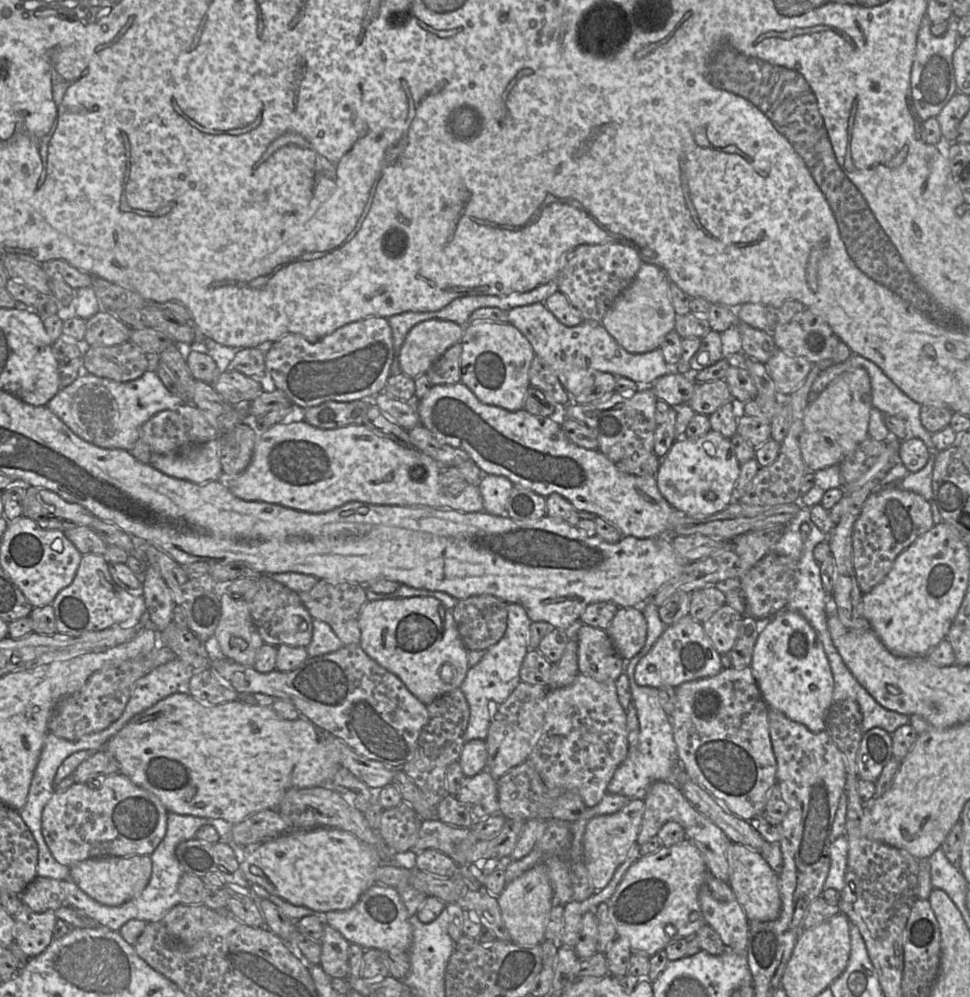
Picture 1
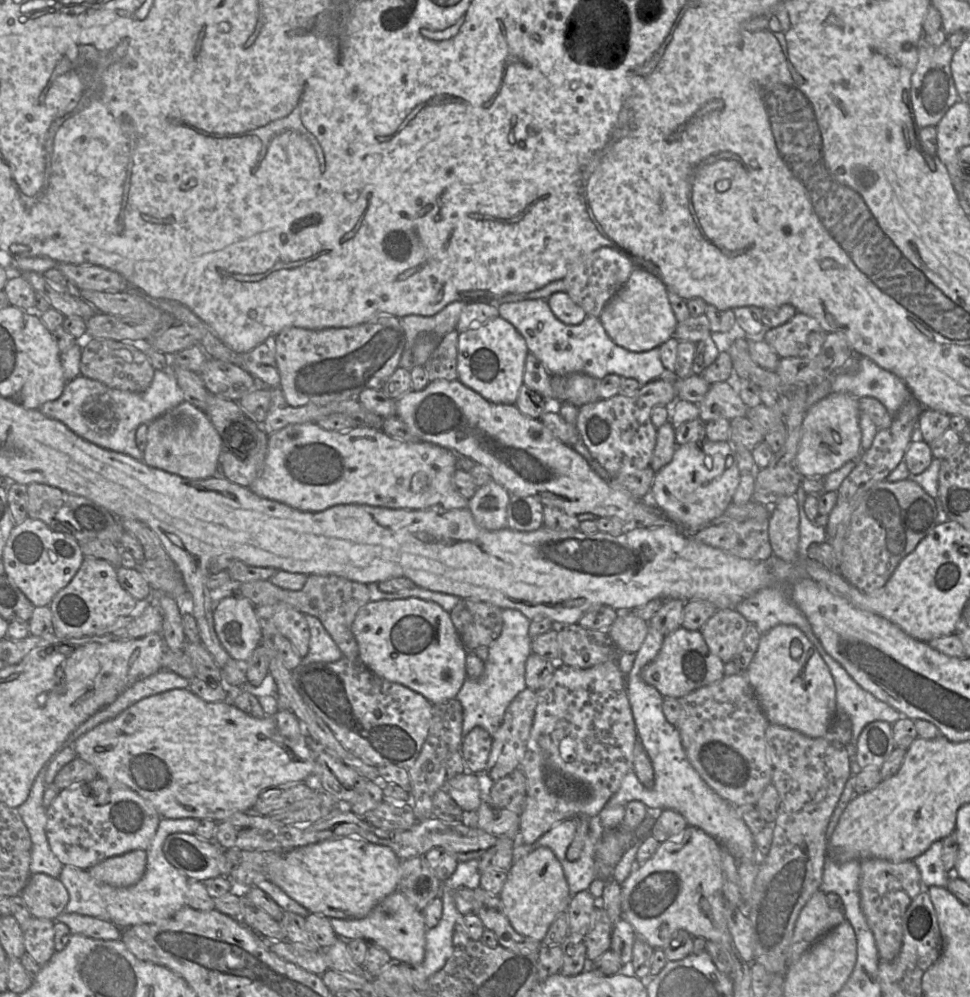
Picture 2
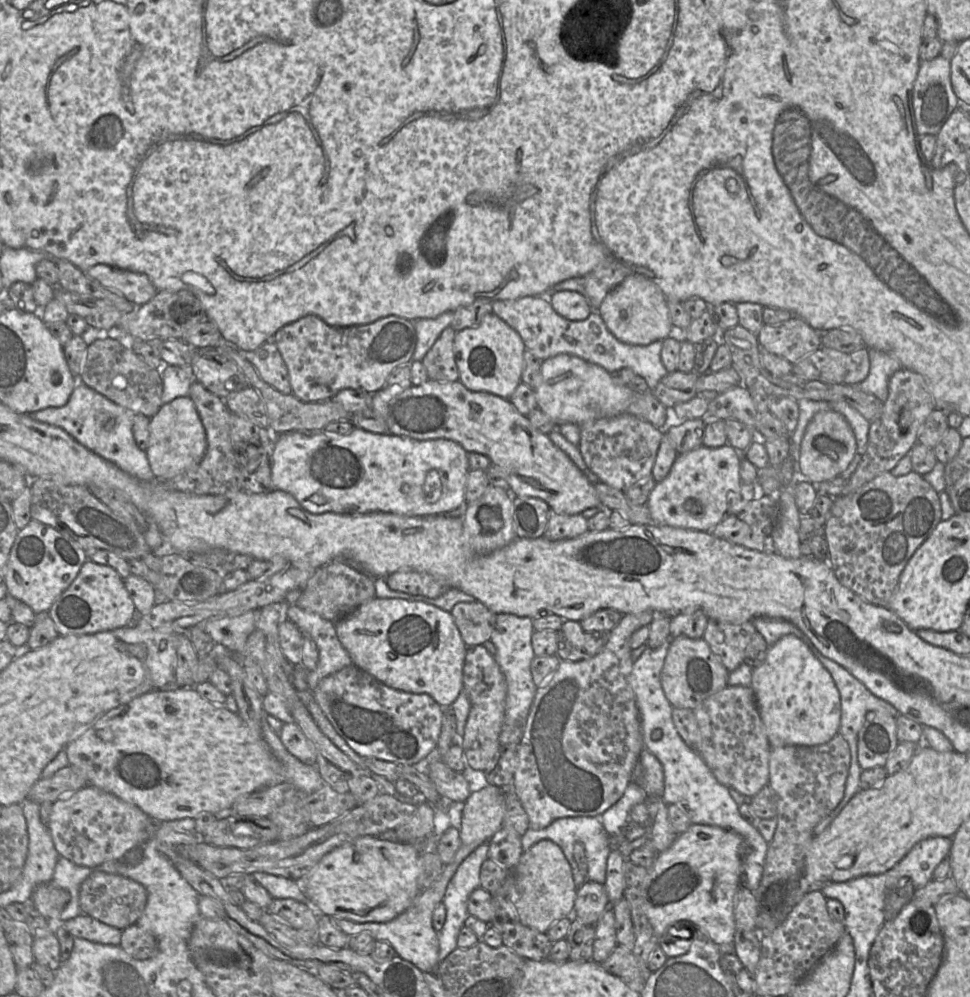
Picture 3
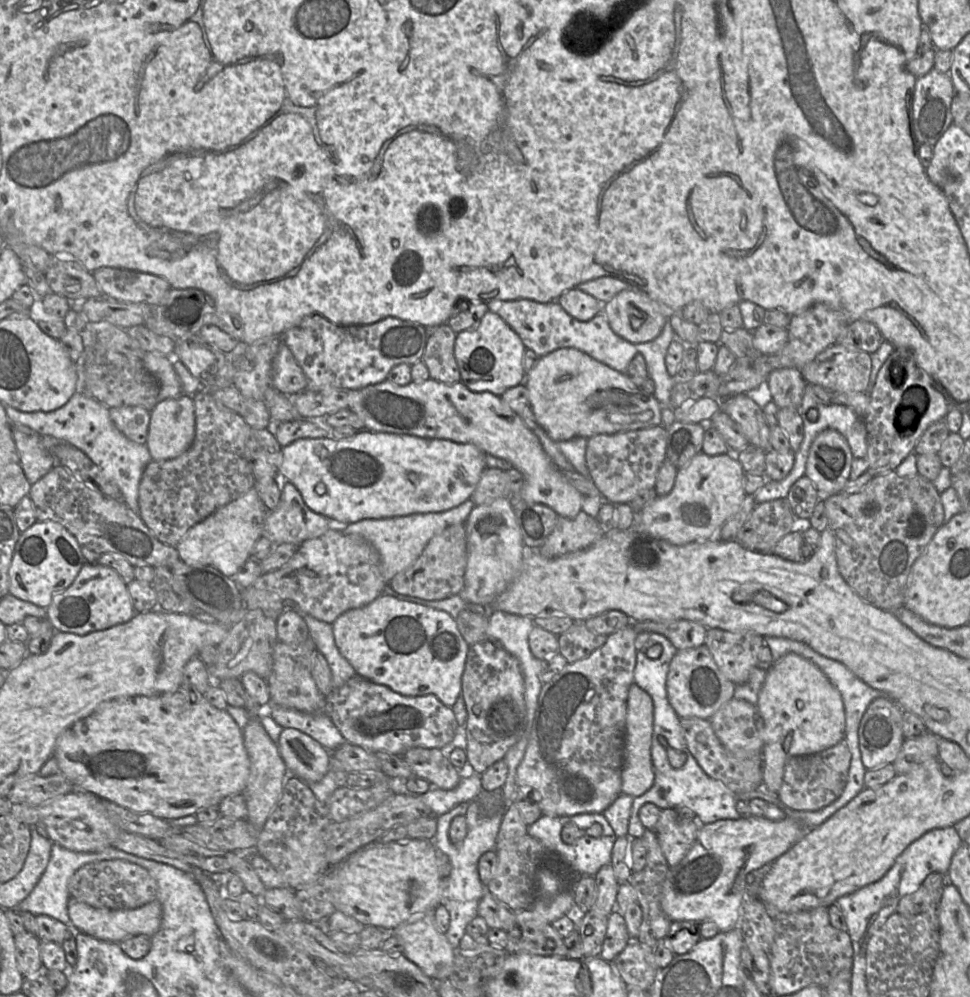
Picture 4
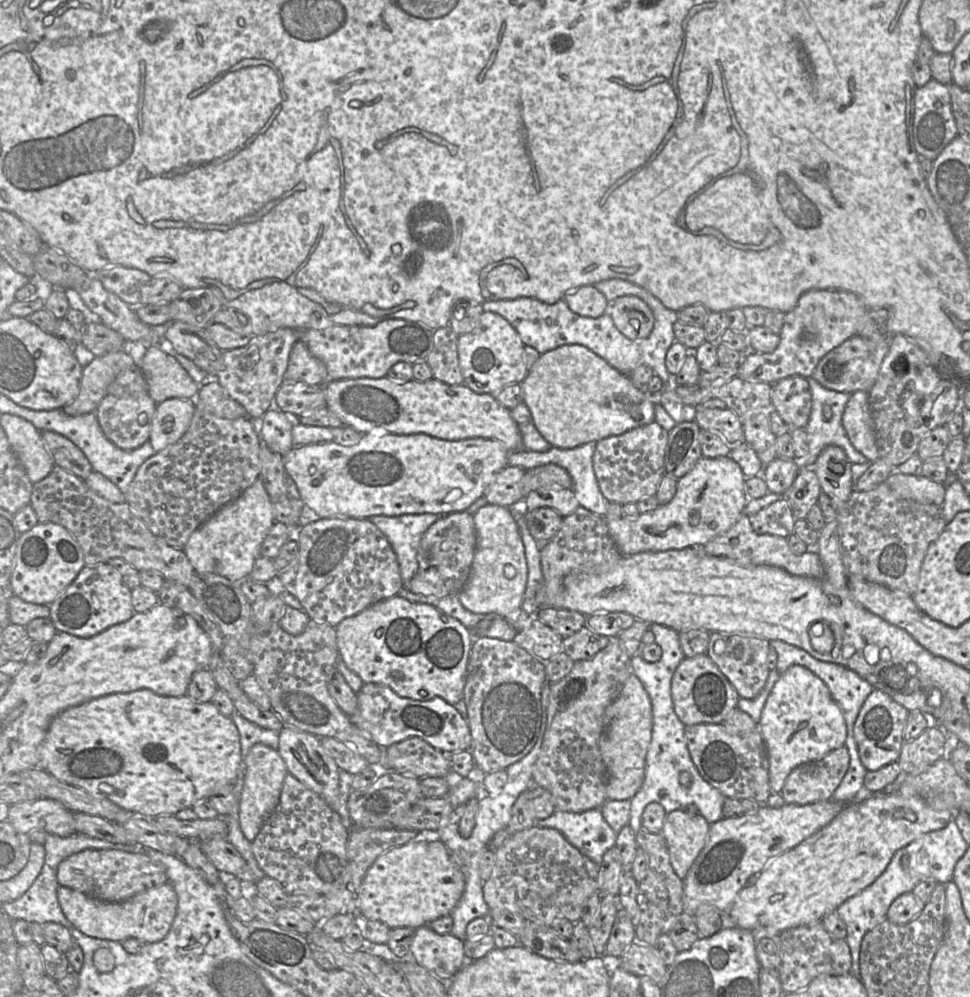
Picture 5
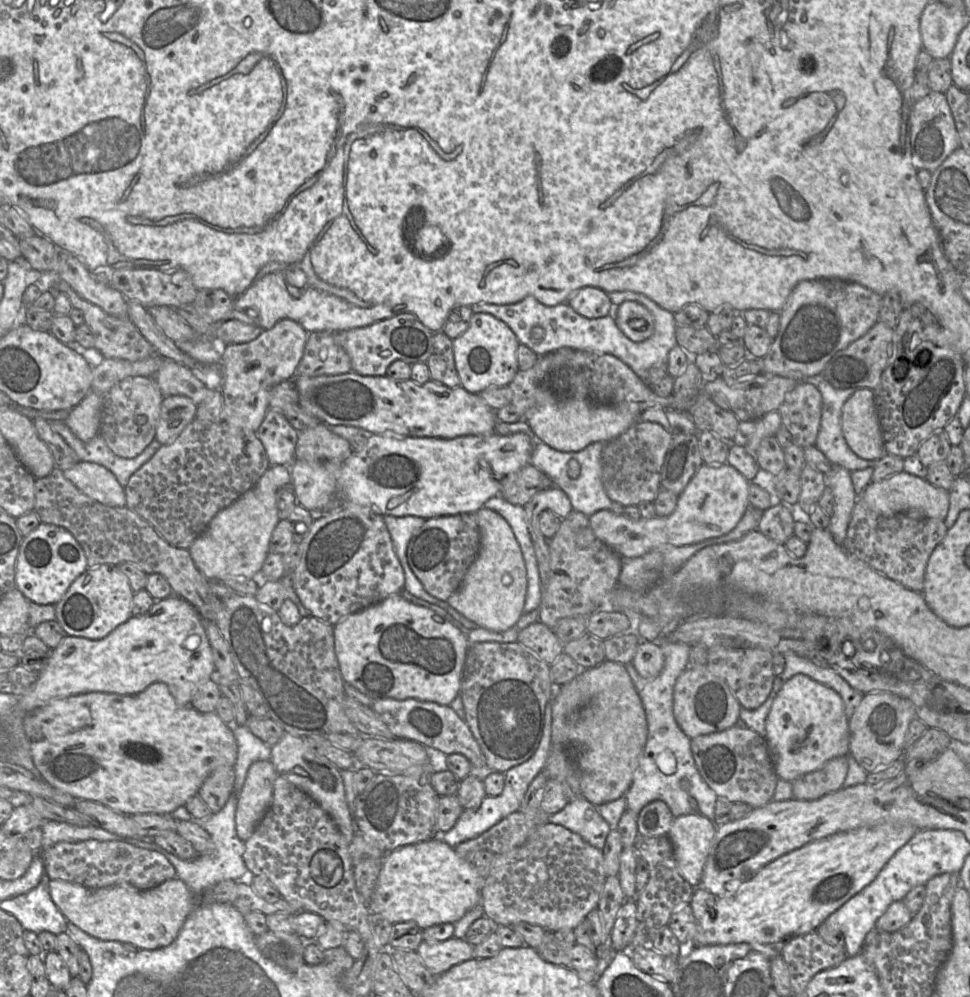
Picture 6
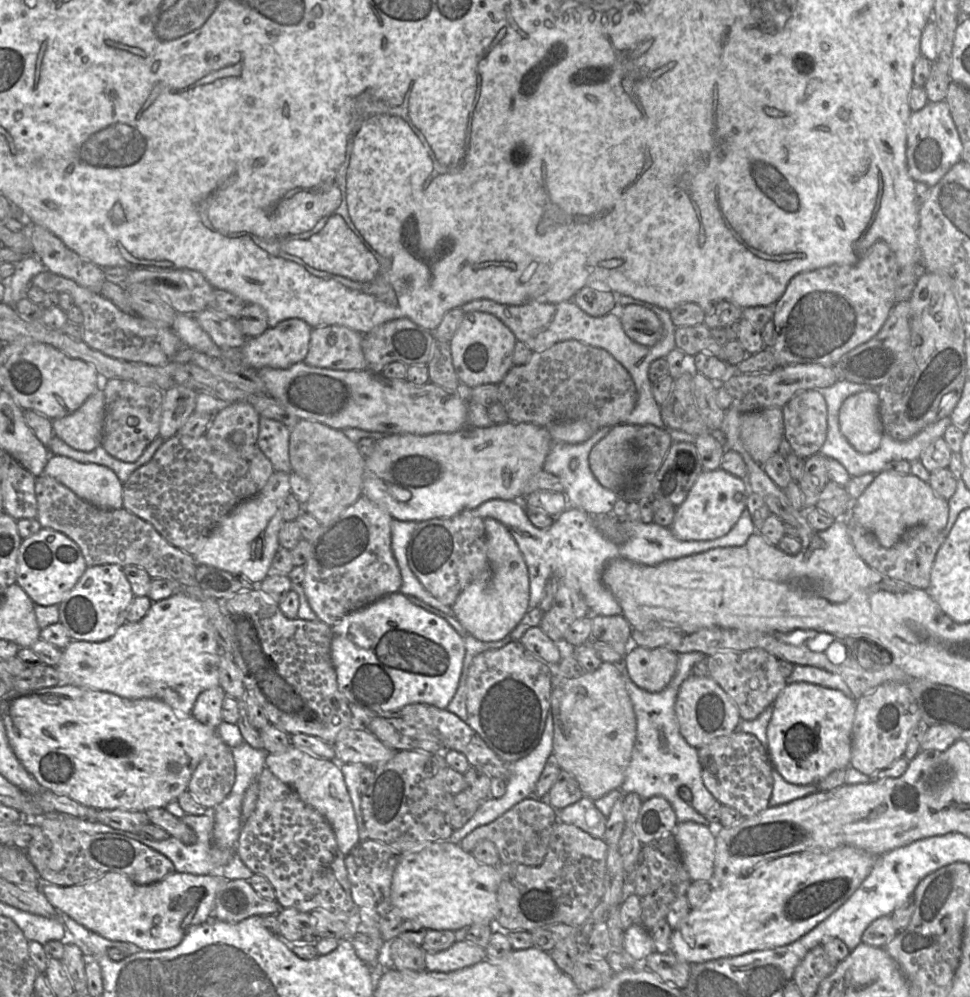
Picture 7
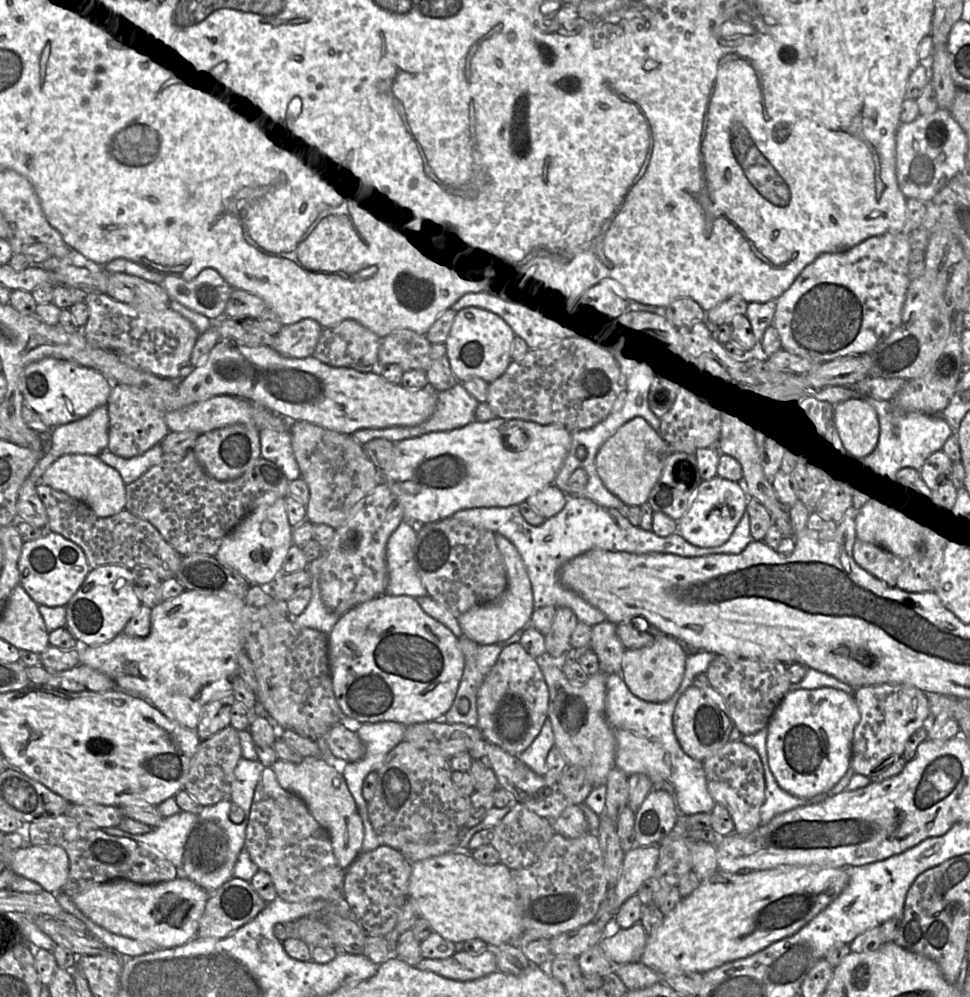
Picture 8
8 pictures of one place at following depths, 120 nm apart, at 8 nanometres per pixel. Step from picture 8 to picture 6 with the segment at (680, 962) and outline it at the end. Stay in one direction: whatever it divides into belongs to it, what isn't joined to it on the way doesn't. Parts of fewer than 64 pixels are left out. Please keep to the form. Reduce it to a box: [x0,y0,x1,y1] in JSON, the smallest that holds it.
[691,823,919,947]

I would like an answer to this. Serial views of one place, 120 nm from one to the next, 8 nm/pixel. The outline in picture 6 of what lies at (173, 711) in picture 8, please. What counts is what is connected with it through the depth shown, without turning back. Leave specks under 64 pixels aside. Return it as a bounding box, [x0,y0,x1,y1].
[16,595,214,715]

